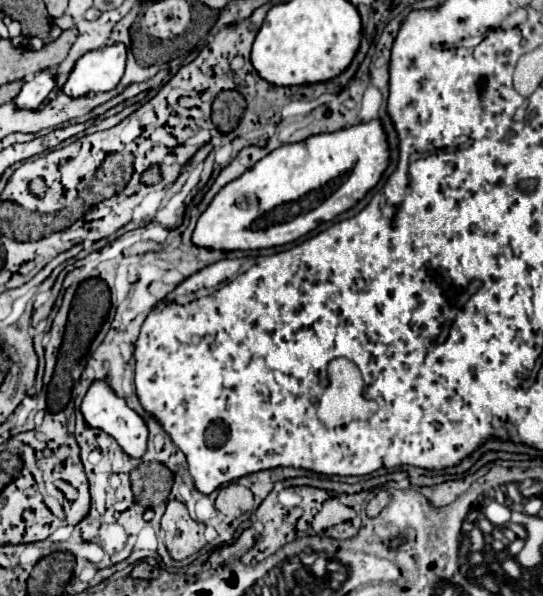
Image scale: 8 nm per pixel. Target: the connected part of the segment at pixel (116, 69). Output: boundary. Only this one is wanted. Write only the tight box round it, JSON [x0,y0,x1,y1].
[62,44,126,96]

